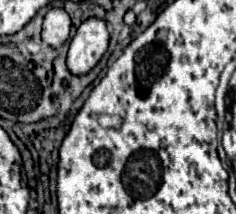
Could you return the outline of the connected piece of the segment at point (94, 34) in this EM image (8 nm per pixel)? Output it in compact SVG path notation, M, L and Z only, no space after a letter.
M90 18L82 22L68 50L68 70L74 76L88 74L104 56L108 48L108 28L100 18Z

